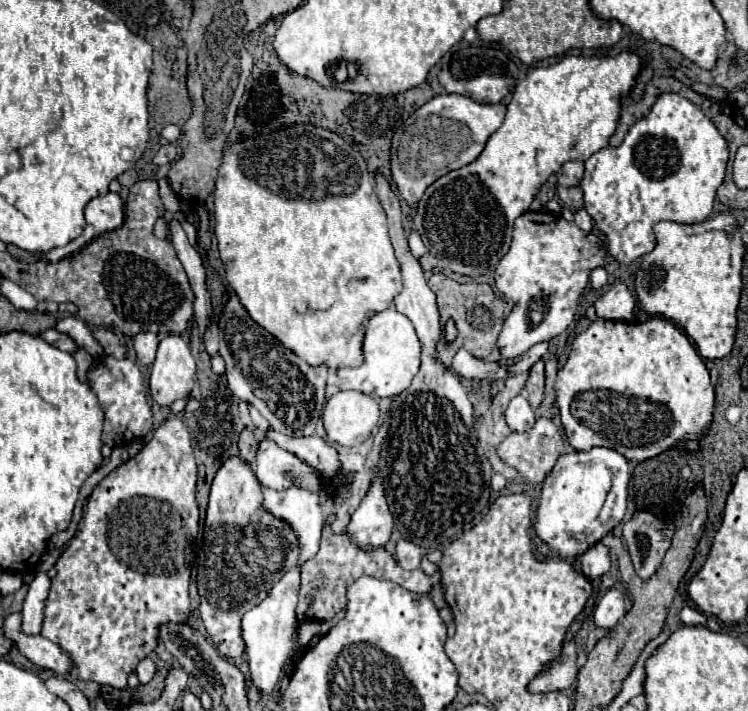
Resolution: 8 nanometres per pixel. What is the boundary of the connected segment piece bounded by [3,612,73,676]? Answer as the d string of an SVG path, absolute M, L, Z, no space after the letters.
M21 612L9 614L3 622L3 630L7 638L11 638L15 646L21 650L21 654L25 654L35 666L47 668L59 676L65 676L73 670L73 662L63 648L43 638L41 634L27 636L21 632Z

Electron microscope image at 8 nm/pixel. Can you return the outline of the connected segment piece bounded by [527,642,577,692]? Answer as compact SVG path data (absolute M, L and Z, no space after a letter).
M565 642L559 656L547 664L547 668L537 674L527 690L531 692L555 692L555 690L567 690L575 678L577 678L577 648L573 642Z

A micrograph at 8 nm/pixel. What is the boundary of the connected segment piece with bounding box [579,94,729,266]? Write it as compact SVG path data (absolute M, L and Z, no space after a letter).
M661 94L651 112L635 122L625 140L617 148L603 148L585 162L585 176L579 184L583 190L585 208L595 220L599 232L605 236L607 252L621 264L631 264L639 256L655 248L653 226L661 220L679 224L705 222L711 216L717 188L723 182L729 160L729 148L725 138L717 132L713 122L687 98L679 94Z

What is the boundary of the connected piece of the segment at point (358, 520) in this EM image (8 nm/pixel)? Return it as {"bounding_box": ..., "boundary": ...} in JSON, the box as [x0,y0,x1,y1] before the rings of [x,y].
{"bounding_box":[347,476,393,548],"boundary":[[[381,476],[373,480],[359,508],[351,514],[347,526],[349,538],[363,548],[385,546],[393,528],[393,518],[385,500],[385,488]]]}

